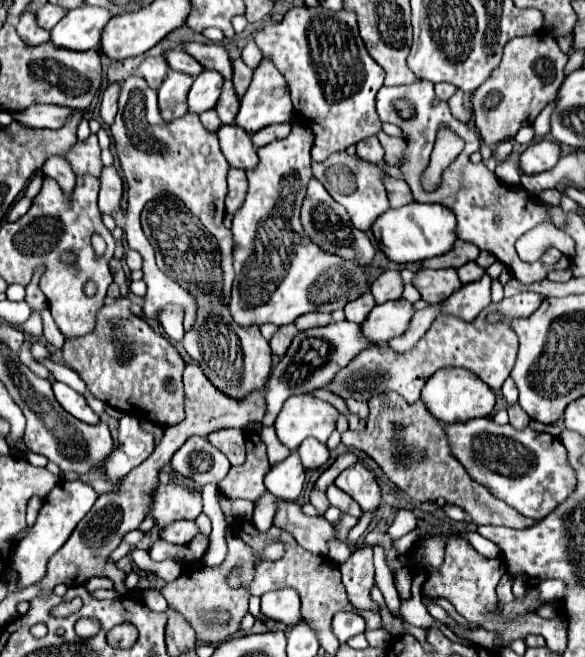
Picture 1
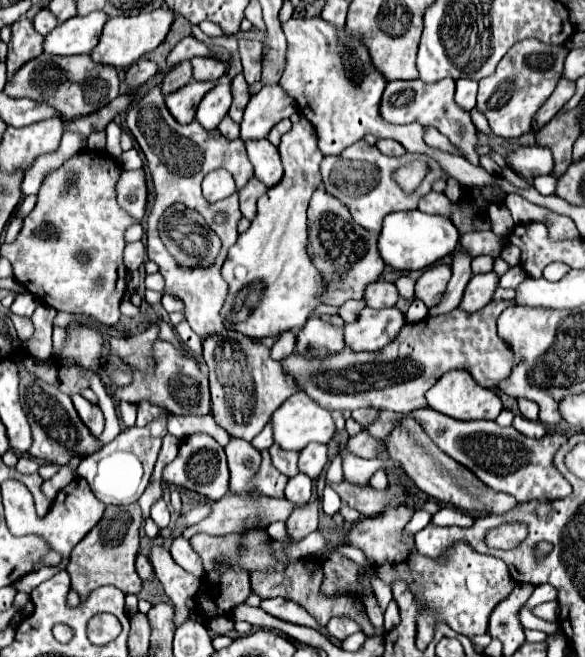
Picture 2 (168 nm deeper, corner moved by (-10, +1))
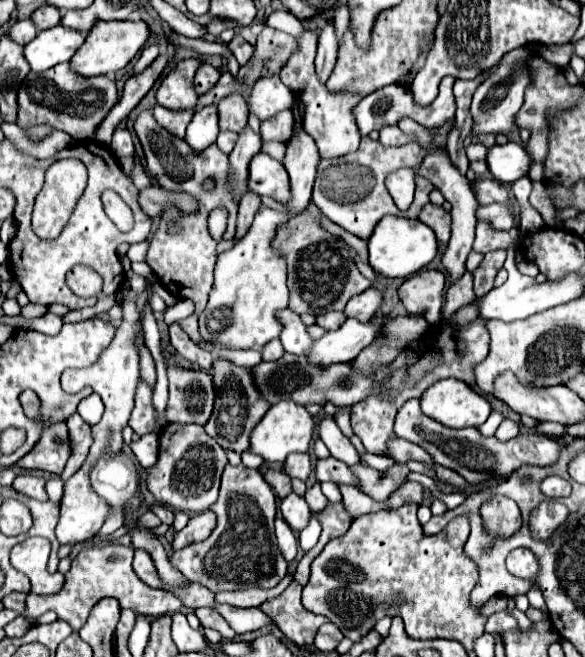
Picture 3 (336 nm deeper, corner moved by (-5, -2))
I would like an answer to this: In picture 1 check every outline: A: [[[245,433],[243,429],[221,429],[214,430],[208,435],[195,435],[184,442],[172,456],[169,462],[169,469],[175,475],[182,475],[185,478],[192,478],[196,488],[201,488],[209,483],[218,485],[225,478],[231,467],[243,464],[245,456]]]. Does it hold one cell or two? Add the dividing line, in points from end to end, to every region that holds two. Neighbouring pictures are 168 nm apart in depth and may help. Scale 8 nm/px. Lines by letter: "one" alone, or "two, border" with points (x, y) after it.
A: two, border (204, 437), (227, 457), (231, 466)

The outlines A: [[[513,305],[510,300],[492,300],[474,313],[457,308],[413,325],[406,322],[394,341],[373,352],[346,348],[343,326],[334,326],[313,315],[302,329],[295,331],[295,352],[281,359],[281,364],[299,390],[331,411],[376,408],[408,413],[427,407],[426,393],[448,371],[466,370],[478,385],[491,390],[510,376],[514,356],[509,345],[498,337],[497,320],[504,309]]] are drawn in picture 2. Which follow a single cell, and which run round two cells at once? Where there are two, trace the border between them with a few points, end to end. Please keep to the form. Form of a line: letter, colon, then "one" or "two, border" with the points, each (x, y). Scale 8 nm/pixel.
A: two, border (345, 348), (320, 358), (318, 356), (311, 358), (297, 351), (295, 352)

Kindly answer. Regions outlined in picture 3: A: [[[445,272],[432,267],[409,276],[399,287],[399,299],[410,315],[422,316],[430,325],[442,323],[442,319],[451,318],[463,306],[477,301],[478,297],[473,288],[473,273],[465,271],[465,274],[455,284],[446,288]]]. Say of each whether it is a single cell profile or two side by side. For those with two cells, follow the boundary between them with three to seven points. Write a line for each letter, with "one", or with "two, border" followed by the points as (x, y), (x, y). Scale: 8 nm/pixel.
A: two, border (447, 288), (444, 291), (443, 304), (441, 306), (442, 318)

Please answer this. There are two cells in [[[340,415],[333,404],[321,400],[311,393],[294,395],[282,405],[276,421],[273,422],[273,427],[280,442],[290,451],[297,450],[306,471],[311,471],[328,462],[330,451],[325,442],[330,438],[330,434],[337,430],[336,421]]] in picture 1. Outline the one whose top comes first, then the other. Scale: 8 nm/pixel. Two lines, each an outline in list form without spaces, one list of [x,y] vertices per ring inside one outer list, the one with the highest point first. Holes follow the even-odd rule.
[[[311,393],[294,395],[282,405],[276,421],[273,422],[273,427],[280,442],[290,451],[293,451],[297,450],[302,441],[308,437],[317,438],[317,441],[322,443],[327,442],[331,436],[330,434],[337,430],[336,421],[340,415],[333,404],[321,400]]]
[[[308,437],[302,441],[297,452],[300,454],[302,464],[306,471],[320,468],[330,458],[330,451],[325,443],[317,441],[317,438]]]

